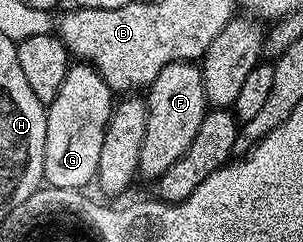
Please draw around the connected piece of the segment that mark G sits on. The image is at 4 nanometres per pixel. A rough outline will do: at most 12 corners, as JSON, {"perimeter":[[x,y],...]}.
{"perimeter":[[75,62],[46,107],[44,179],[98,177],[110,86]]}

